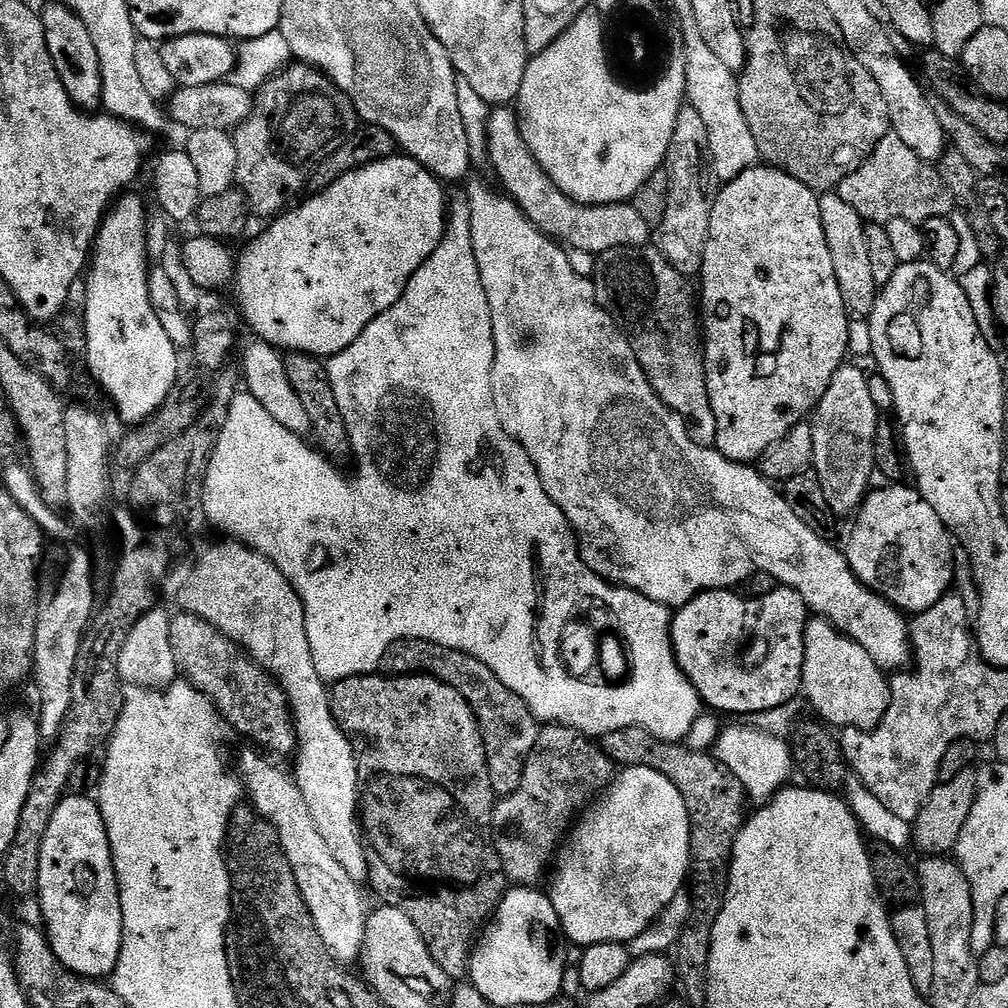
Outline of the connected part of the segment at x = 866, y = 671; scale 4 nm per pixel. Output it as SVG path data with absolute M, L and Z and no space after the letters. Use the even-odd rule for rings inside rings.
M812 618L804 635L803 695L808 695L817 717L836 730L871 730L882 722L892 701L892 685L885 669L879 668L866 650L829 620Z

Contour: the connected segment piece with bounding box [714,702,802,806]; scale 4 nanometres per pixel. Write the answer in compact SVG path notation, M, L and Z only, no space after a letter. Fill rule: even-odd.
M793 702L776 707L774 710L757 712L753 715L752 722L755 722L764 732L748 726L732 726L721 734L716 744L714 749L716 758L734 774L736 780L743 786L747 797L751 801L756 800L757 805L763 806L769 803L772 797L789 783L788 775L794 772L791 747L785 741L783 744L776 736L784 733L787 735L793 729L792 721L802 710L799 704Z

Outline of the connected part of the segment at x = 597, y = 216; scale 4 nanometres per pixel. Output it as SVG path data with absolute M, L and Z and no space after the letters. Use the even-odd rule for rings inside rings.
M496 106L491 109L487 151L492 152L492 164L506 186L507 195L515 200L535 228L555 238L561 245L599 254L619 248L643 248L649 243L650 227L631 203L579 204L562 194L562 190L550 182L546 170L542 170L533 158L530 146L526 146L520 133L517 113L511 107Z

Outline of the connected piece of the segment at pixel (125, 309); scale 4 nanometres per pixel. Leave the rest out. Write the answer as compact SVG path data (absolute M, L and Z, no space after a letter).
M124 194L109 207L96 233L96 243L90 253L90 267L86 272L88 297L84 300L84 336L88 339L88 368L104 387L114 407L128 426L148 420L166 401L166 396L182 373L181 353L170 342L154 306L150 306L148 289L148 212L136 196Z

